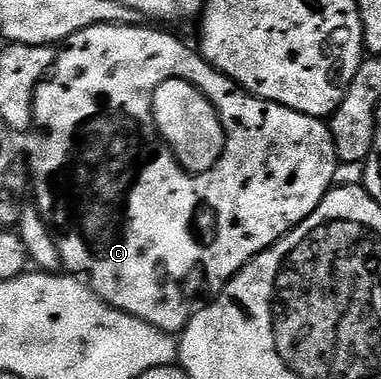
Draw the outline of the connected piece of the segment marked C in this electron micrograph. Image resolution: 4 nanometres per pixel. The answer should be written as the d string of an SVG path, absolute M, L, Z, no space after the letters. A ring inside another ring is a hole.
M146 24L85 27L85 31L77 31L77 35L70 37L58 50L55 68L44 77L35 92L34 124L37 129L39 125L40 131L47 134L39 141L39 154L29 161L29 193L33 198L33 207L41 215L41 219L48 225L55 238L55 246L63 260L63 269L68 274L82 275L92 291L106 305L112 305L114 309L120 309L131 317L141 319L163 333L179 335L191 322L191 316L197 312L197 306L200 303L207 303L218 297L228 283L256 255L276 245L288 231L297 228L323 202L323 197L333 188L331 180L335 177L337 158L335 144L331 139L331 131L326 120L298 113L284 105L246 93L236 81L212 67L192 46L191 50L185 42L178 41L171 33L147 28ZM167 73L183 73L183 77L195 77L195 81L199 81L201 92L219 112L220 123L223 125L226 137L224 151L219 161L213 163L212 167L204 173L194 173L183 169L175 160L174 154L167 147L158 130L153 127L153 114L151 109L147 109L147 93L151 93L151 89L155 89L155 84L159 84L159 81L165 81Z

